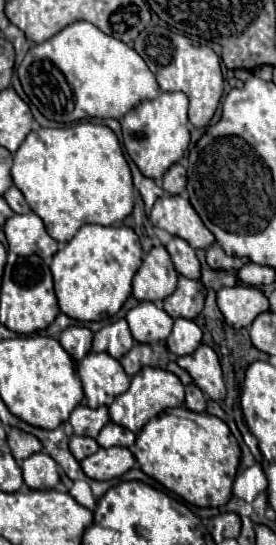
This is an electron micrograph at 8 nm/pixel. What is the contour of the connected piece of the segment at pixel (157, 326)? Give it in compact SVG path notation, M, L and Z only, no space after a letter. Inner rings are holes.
M140 302L126 314L126 322L134 340L140 344L166 340L174 324L174 320L166 316L166 312L158 308L154 302Z

